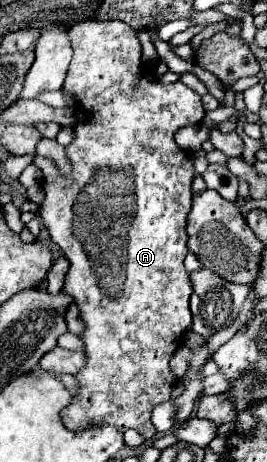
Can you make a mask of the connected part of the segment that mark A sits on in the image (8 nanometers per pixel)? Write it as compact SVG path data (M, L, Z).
M87 18L79 24L73 24L69 30L69 38L71 38L71 46L73 46L73 60L63 84L63 90L71 90L75 94L75 98L79 100L77 108L75 108L75 138L73 142L65 148L67 150L67 158L71 162L71 178L61 178L59 170L55 170L55 162L47 162L47 158L43 156L35 156L33 164L43 172L43 190L45 190L45 200L41 204L41 218L45 228L49 230L51 238L61 246L65 258L71 262L67 278L65 278L65 292L71 294L81 310L81 318L85 320L85 334L81 336L85 342L85 354L87 354L87 366L75 374L75 378L81 384L79 394L73 394L73 402L61 412L63 424L69 430L83 430L89 424L113 424L119 430L137 430L145 440L155 436L155 426L151 422L151 410L159 404L159 402L167 402L171 396L171 388L175 384L175 376L171 374L169 368L169 360L173 356L173 352L179 348L185 332L191 326L191 312L189 312L189 298L193 294L191 290L191 280L189 274L183 266L183 260L187 256L187 214L191 210L191 182L197 176L195 168L193 168L193 158L189 156L189 152L181 150L175 144L175 132L183 126L195 126L201 124L205 110L201 104L201 96L197 92L193 92L191 88L187 88L181 81L171 84L163 84L158 79L145 76L141 70L141 44L137 40L135 30L131 30L131 26L127 26L125 22L99 22L95 18Z

